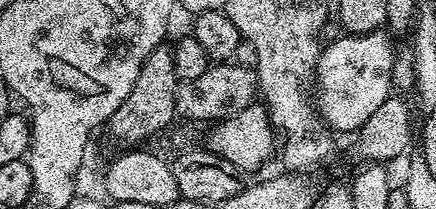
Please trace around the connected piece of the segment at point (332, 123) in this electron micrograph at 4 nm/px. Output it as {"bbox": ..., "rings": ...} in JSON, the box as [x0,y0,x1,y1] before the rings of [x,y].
{"bbox":[316,31,394,134],"rings":[[[375,31],[341,35],[319,52],[316,109],[331,130],[353,134],[392,95],[390,72],[394,69],[394,49],[384,34]]]}

